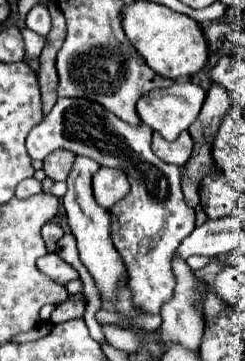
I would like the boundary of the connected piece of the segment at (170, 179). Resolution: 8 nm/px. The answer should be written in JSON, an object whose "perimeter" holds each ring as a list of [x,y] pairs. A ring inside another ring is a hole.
{"perimeter":[[[59,98],[49,116],[43,118],[39,126],[35,126],[26,138],[26,148],[33,160],[43,160],[47,154],[51,154],[57,148],[65,148],[77,156],[87,156],[101,166],[107,168],[119,168],[127,174],[131,192],[123,202],[117,202],[111,208],[111,238],[121,254],[127,270],[129,270],[129,288],[133,292],[133,306],[139,314],[161,314],[161,306],[167,304],[175,294],[175,274],[171,268],[171,254],[175,252],[175,246],[193,232],[195,228],[195,210],[185,204],[181,180],[183,180],[183,166],[161,162],[153,150],[151,150],[151,126],[139,122],[129,124],[111,114],[105,106],[91,102],[87,98]]]}

